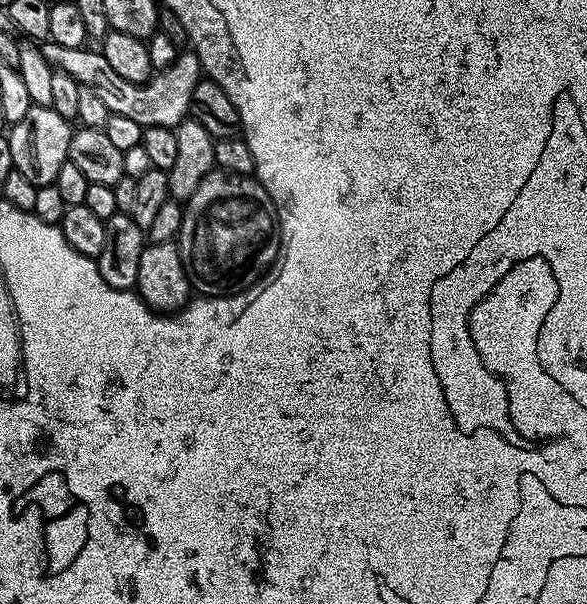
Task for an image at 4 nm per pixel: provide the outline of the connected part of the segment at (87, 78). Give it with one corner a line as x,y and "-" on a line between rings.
46,41
40,49
43,57
53,68
95,91
102,98
110,114
127,116
142,128
146,126
176,128
182,121
188,119
191,107
194,105
193,93
196,84
203,78
201,61
192,52
178,53
177,58
167,69
154,73
149,81
133,83
119,76
110,64
105,62
103,54
96,49
93,51
89,50
90,48
63,48
50,41

